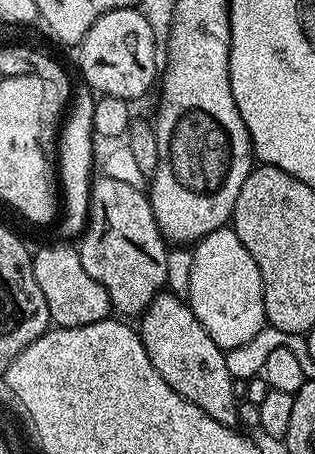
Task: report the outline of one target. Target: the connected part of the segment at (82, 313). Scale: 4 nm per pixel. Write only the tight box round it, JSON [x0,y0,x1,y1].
[32,245,113,328]

